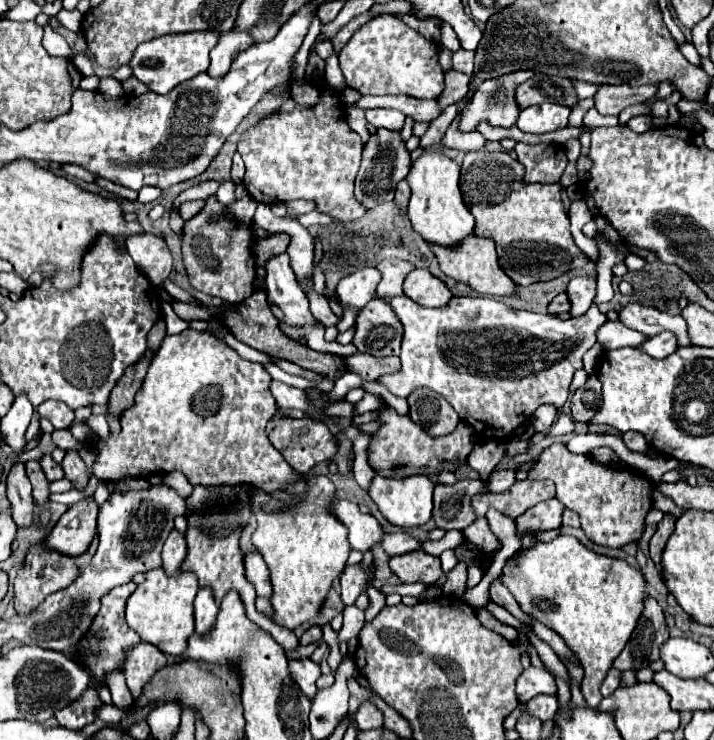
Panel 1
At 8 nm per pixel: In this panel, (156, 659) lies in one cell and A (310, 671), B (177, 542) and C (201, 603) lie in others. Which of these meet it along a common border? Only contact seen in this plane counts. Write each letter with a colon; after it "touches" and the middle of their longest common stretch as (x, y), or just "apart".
A: apart
B: apart
C: apart

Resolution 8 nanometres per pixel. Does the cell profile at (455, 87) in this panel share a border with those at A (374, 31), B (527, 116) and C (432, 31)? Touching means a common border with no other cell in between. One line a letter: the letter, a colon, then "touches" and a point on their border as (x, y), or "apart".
A: touches (444, 85)
B: apart
C: apart

